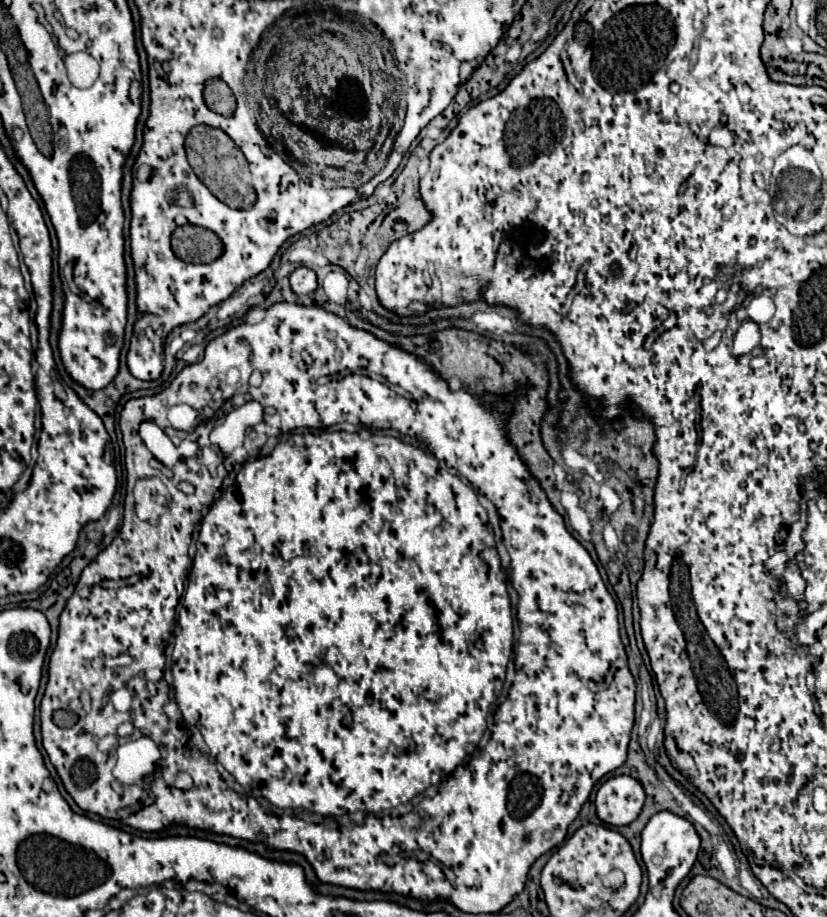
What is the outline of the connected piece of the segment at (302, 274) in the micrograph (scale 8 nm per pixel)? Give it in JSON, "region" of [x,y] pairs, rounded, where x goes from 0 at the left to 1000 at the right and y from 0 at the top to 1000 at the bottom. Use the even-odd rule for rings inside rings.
{"region":[[[368,290],[359,291],[349,302],[349,306],[353,318],[360,323],[370,323],[372,318],[382,318],[382,314],[385,314],[380,294]]]}

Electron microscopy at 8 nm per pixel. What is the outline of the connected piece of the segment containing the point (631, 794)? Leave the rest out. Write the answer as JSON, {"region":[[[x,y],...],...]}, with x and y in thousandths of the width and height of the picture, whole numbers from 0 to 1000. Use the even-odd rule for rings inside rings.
{"region":[[[742,846],[723,859],[718,877],[730,899],[759,901],[779,879],[779,859],[764,846]]]}

